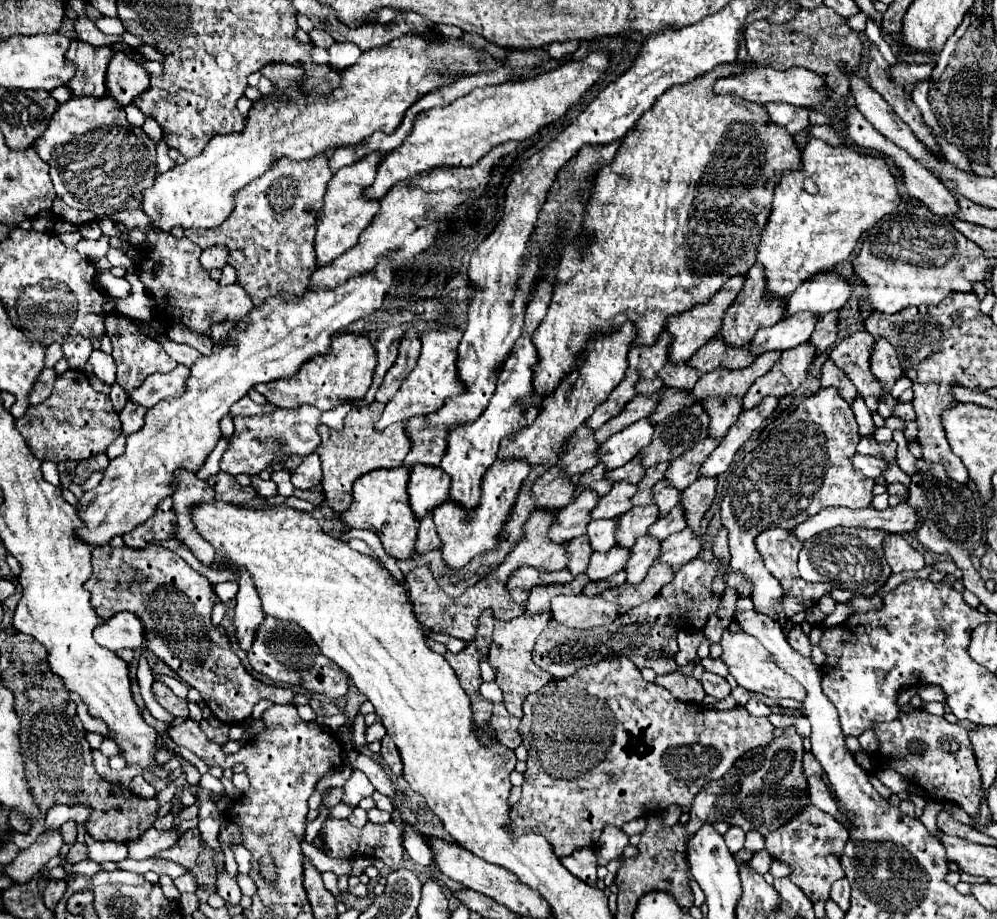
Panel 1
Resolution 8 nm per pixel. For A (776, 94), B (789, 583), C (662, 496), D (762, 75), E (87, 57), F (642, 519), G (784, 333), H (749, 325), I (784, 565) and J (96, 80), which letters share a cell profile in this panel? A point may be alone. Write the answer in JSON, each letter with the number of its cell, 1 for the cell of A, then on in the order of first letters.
{"A":1,"B":2,"C":3,"D":1,"E":4,"F":5,"G":6,"H":7,"I":2,"J":4}

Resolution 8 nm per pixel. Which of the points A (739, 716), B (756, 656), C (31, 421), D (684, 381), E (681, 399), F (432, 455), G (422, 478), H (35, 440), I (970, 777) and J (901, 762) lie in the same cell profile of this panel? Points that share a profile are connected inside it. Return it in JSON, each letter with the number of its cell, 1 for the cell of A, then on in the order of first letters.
{"A":1,"B":2,"C":3,"D":4,"E":5,"F":6,"G":7,"H":3,"I":8,"J":8}

